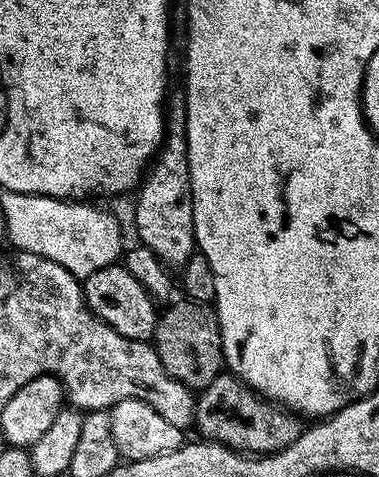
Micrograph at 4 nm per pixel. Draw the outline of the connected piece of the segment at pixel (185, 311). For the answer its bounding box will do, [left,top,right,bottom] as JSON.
[153,298,225,388]

